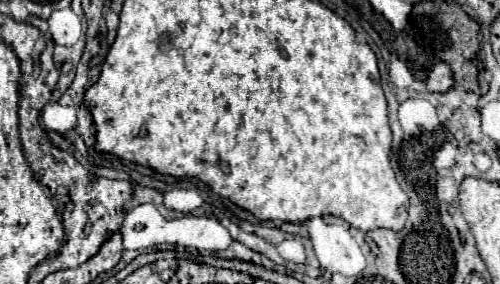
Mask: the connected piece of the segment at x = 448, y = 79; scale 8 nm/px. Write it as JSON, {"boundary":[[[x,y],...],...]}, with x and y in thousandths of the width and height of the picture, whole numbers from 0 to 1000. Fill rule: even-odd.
{"boundary":[[[878,218],[866,232],[858,275],[854,275],[854,310],[862,324],[898,324],[910,303],[906,289],[906,254],[890,218]]]}

